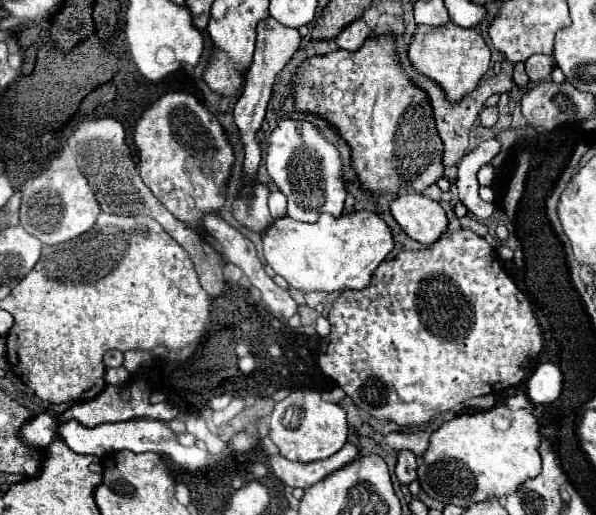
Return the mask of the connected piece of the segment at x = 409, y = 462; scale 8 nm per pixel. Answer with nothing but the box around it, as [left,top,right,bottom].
[395,451,417,485]

